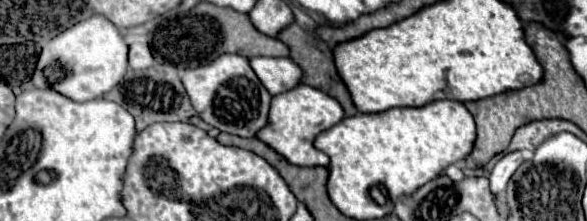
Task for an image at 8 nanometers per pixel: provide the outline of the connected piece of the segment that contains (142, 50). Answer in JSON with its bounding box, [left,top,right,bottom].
[129,43,155,69]

